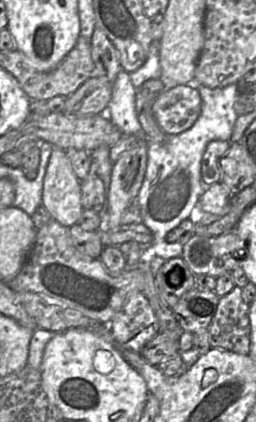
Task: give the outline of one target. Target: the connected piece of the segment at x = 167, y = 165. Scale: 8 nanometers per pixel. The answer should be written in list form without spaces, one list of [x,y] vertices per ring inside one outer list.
[[[195,80],[186,85],[196,88],[201,96],[201,113],[196,122],[182,133],[166,135],[163,144],[147,143],[147,168],[136,204],[142,223],[152,232],[153,240],[151,246],[141,253],[142,262],[155,256],[164,260],[182,257],[183,244],[168,242],[166,237],[191,214],[196,215],[199,199],[207,187],[201,176],[201,160],[206,146],[214,140],[230,142],[238,117],[234,109],[238,88],[236,83],[214,89],[200,85]]]

